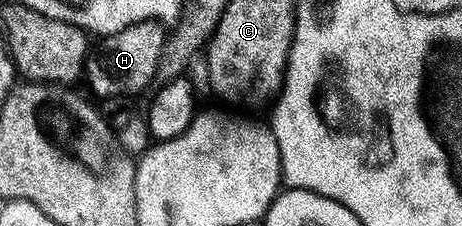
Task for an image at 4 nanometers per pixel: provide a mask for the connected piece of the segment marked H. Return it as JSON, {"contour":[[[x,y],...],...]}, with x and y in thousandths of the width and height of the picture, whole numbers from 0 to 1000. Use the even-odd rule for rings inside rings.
{"contour":[[[325,102],[279,111],[258,146],[225,159],[212,181],[214,217],[184,265],[184,358],[210,420],[292,425],[338,367],[346,217],[327,199],[327,119]]]}

